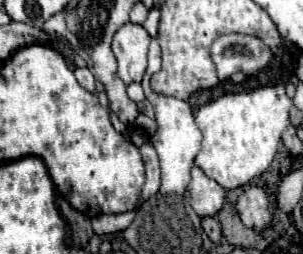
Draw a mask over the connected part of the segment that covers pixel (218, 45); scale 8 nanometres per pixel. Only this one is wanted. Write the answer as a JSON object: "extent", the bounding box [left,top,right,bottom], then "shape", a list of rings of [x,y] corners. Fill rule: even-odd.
{"extent":[211,34,273,82],"shape":[[[225,34],[213,42],[211,58],[217,66],[219,80],[225,82],[235,72],[257,76],[271,62],[273,52],[257,36]]]}

